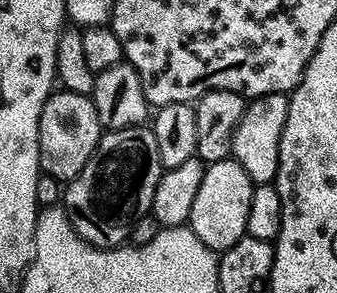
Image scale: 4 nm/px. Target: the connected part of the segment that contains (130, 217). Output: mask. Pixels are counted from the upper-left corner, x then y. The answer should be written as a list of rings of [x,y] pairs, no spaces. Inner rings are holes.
[[[149,126],[106,131],[92,157],[88,157],[88,165],[65,184],[64,206],[72,229],[94,247],[123,246],[139,217],[149,212],[163,170],[156,137]]]

